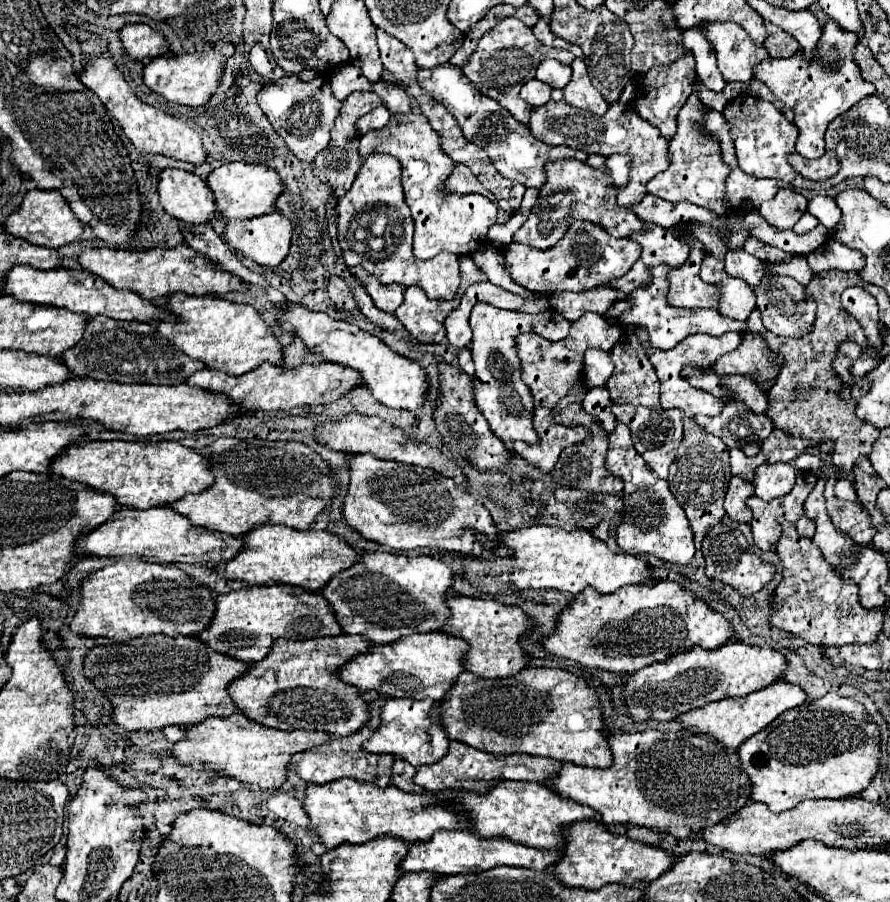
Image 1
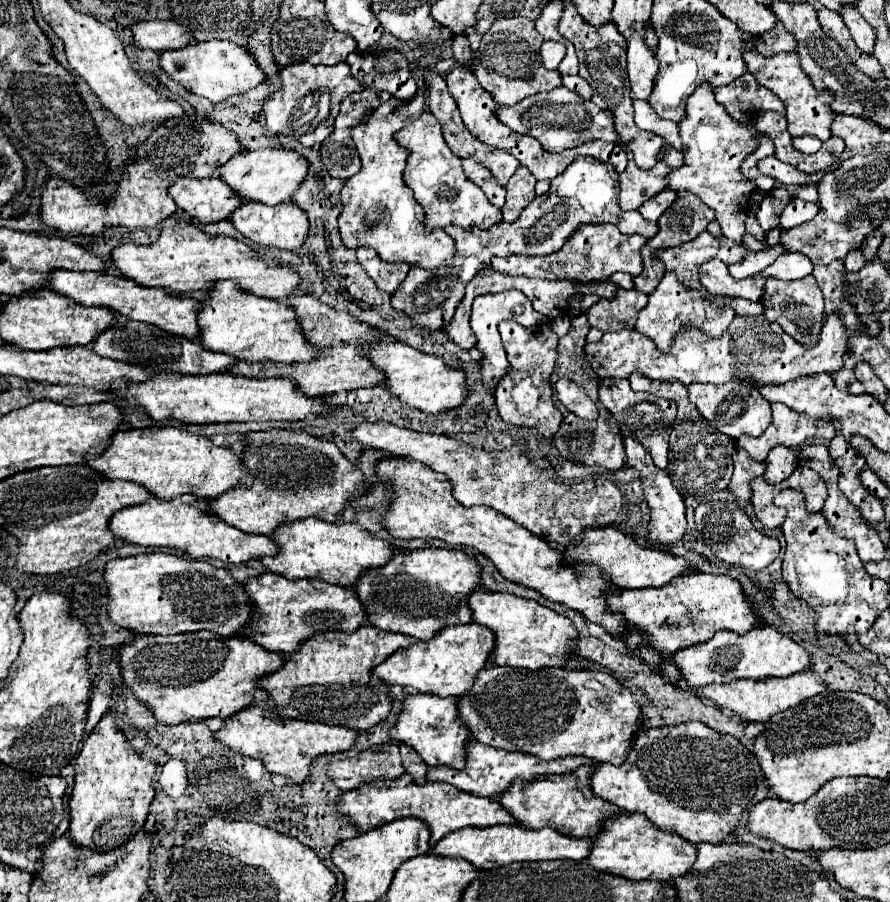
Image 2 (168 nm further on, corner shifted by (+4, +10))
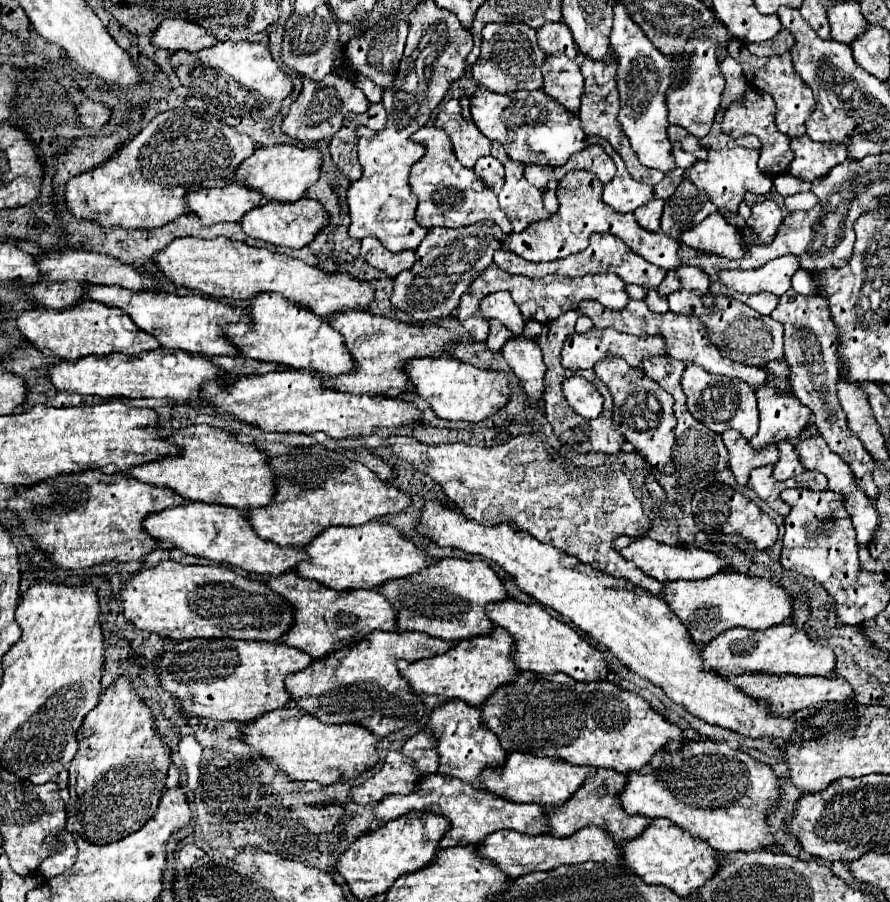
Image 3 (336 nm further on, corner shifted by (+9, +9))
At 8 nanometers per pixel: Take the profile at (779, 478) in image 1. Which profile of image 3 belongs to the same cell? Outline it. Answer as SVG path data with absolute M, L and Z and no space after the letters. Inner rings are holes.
M778 442L778 462L774 464L774 472L772 476L776 480L788 480L792 476L798 476L804 472L804 468L800 466L796 452L794 452L794 444L790 442Z

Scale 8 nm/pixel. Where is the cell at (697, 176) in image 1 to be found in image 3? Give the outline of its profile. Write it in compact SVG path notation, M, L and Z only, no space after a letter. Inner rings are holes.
M708 148L708 160L698 160L694 162L690 168L684 170L684 178L690 180L698 190L702 190L712 204L716 204L716 208L720 208L720 212L724 214L736 214L740 202L744 200L746 192L754 192L754 194L768 194L772 188L772 178L764 176L758 170L758 150L750 150L750 148L722 148L722 150L714 150Z

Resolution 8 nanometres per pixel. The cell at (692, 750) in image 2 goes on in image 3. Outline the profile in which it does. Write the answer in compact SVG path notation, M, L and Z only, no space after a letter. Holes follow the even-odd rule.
M700 738L686 740L678 750L662 748L640 772L628 772L624 790L618 794L618 800L628 814L640 814L646 818L664 816L676 822L676 826L680 826L682 830L688 830L694 838L702 838L704 842L708 842L716 852L726 854L734 850L752 852L774 844L764 818L774 806L778 794L780 782L768 764L754 760L742 750L734 750L726 742Z

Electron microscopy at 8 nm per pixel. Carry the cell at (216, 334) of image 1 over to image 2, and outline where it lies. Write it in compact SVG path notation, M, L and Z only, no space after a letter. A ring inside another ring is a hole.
M217 281L209 297L199 311L199 329L201 335L197 341L211 351L233 355L241 361L275 361L275 363L293 363L293 361L311 361L317 357L317 347L311 345L297 321L297 313L283 301L273 301L257 297L249 291L243 291L233 281Z

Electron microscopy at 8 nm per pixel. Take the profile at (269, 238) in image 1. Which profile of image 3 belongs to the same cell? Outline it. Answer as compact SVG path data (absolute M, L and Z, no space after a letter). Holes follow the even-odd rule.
M300 198L296 202L268 202L248 210L248 214L244 214L244 218L240 220L240 226L246 236L288 248L306 246L316 236L316 230L320 230L320 226L326 224L328 224L328 214L324 212L324 208L316 200L308 198Z

